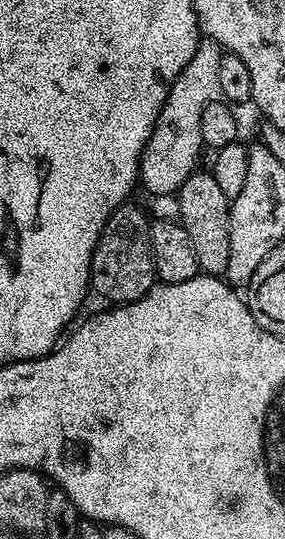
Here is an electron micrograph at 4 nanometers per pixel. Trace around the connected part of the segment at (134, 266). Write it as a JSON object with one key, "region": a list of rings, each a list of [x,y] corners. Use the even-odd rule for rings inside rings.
{"region":[[[122,204],[113,212],[110,220],[106,220],[92,253],[91,289],[97,290],[102,297],[109,298],[109,303],[112,304],[136,302],[146,296],[157,281],[150,244],[150,218],[132,205]]]}

